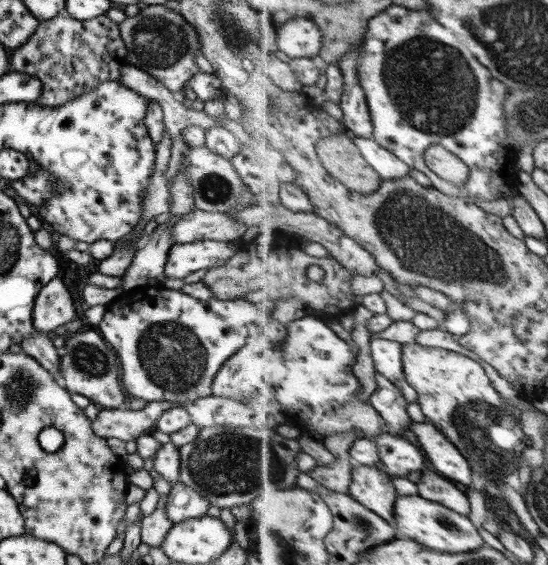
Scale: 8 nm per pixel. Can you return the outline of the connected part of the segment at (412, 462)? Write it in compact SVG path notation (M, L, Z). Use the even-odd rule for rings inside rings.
M384 432L373 438L380 450L381 463L393 477L408 475L412 471L422 469L424 457L416 445L412 445L406 437L394 437L392 433Z

